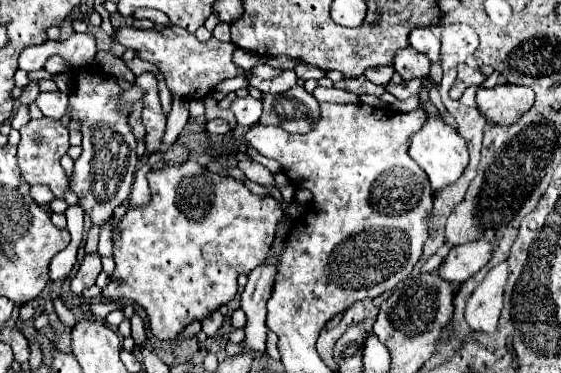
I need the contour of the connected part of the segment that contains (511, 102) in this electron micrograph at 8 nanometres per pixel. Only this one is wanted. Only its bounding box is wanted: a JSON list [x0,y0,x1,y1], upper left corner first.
[477,85,535,125]

